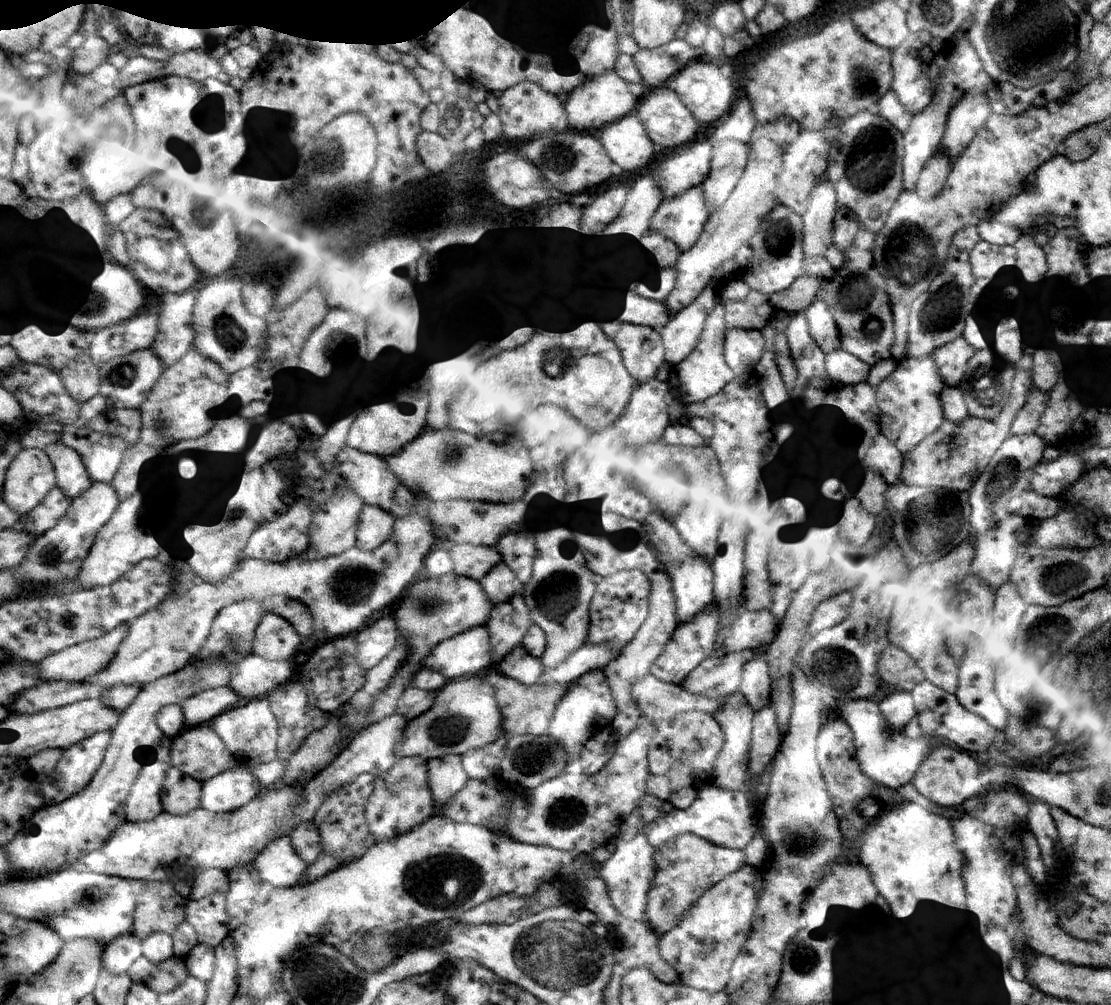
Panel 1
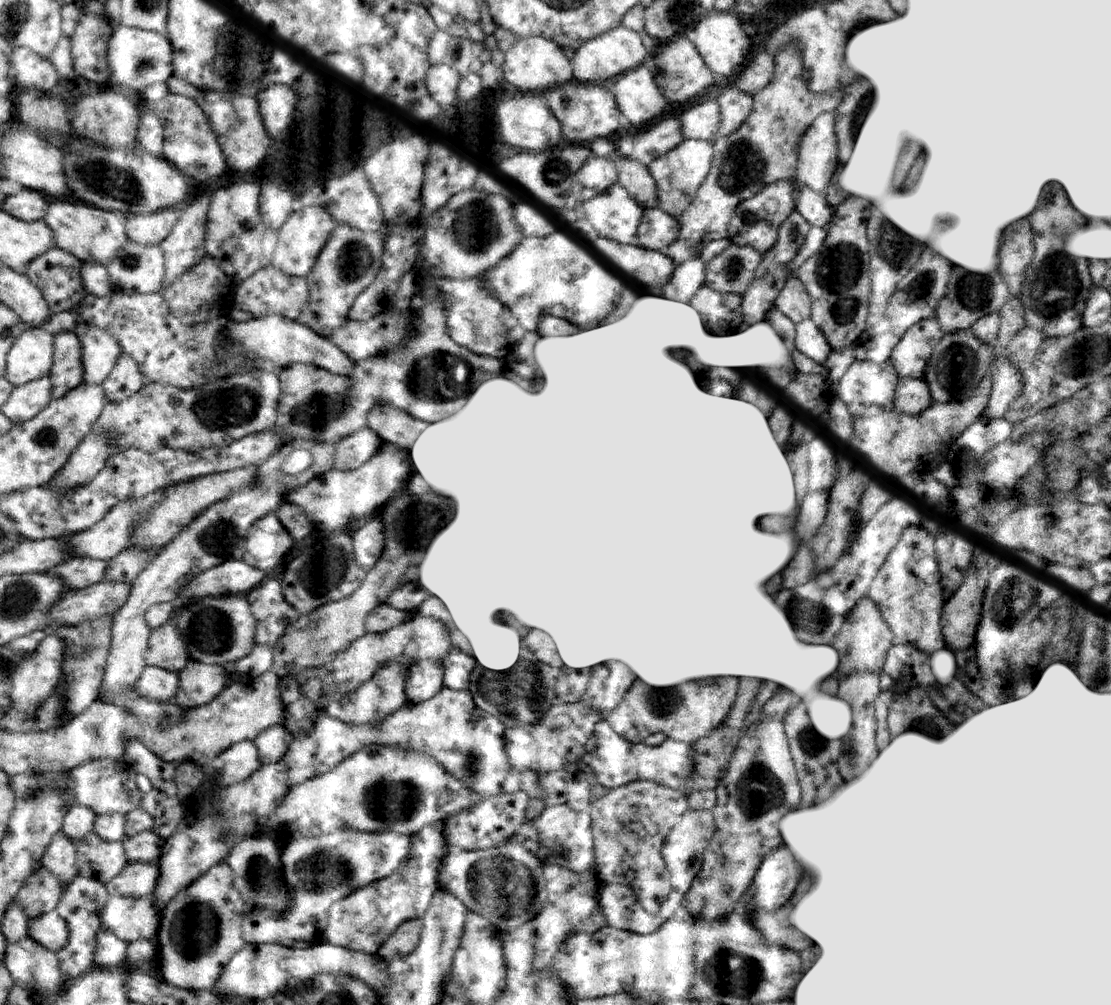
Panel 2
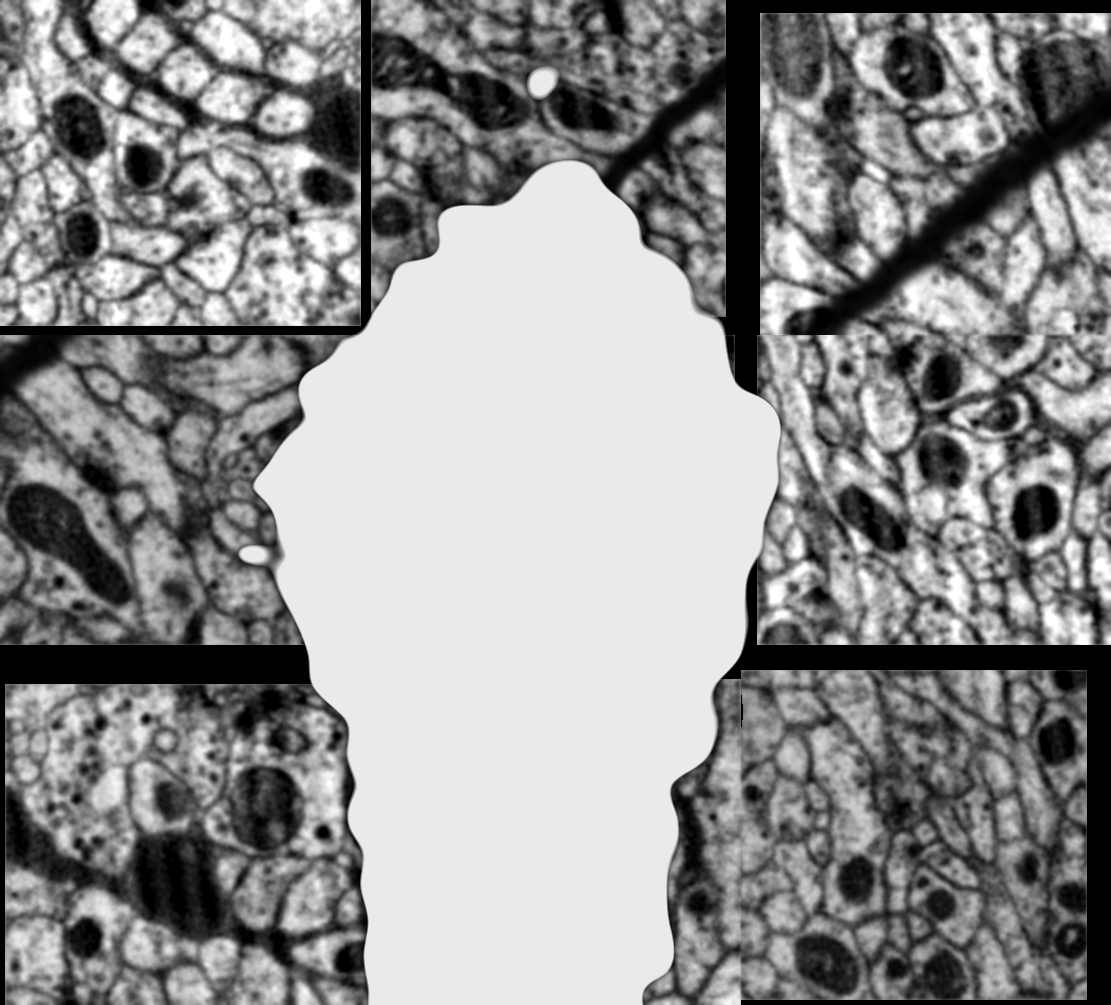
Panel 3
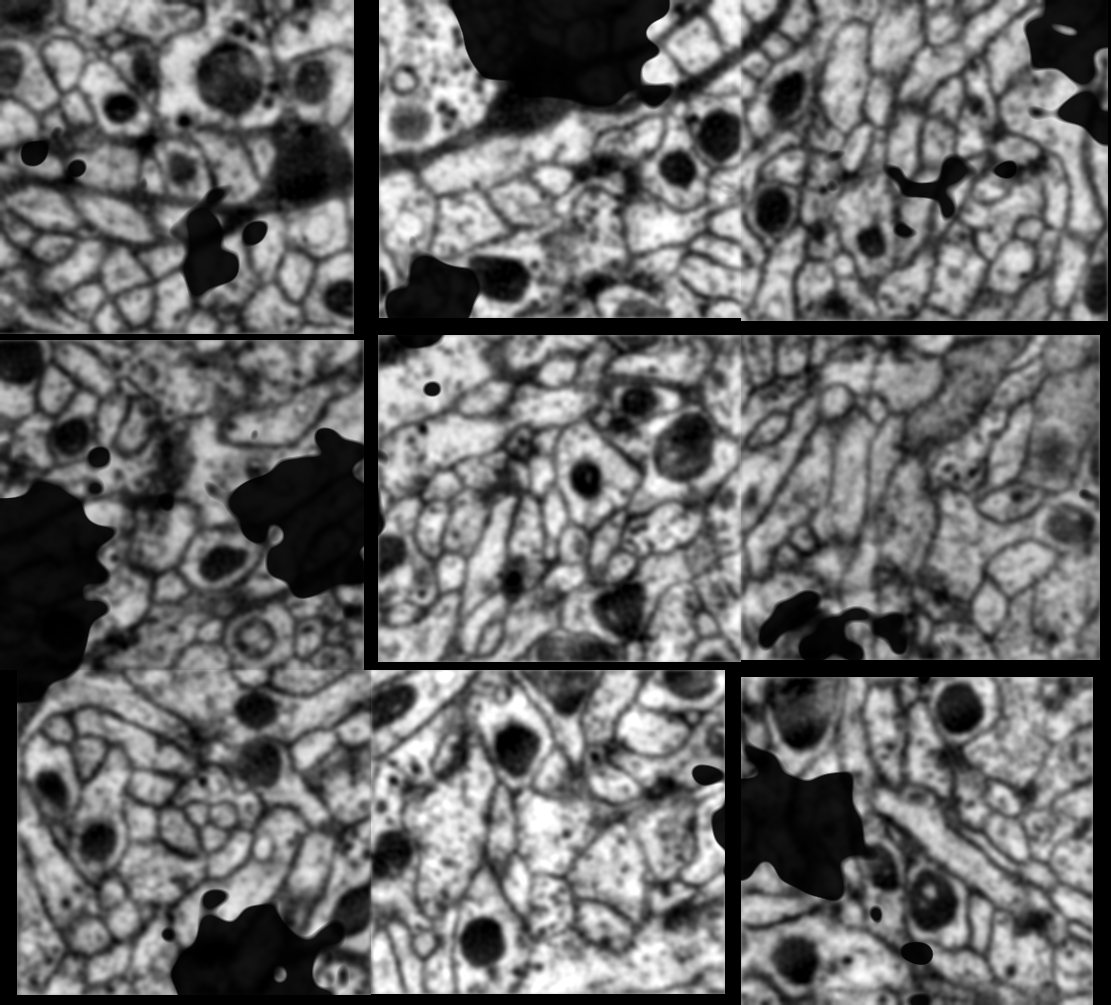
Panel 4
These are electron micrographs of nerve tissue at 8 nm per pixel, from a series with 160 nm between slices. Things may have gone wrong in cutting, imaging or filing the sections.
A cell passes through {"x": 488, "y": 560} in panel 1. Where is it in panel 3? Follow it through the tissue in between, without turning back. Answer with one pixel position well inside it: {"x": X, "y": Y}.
{"x": 377, "y": 164}

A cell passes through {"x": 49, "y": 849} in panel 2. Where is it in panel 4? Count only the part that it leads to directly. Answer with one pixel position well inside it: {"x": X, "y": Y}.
{"x": 142, "y": 821}

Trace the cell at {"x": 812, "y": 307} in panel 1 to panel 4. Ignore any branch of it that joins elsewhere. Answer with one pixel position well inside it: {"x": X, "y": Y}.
{"x": 822, "y": 244}

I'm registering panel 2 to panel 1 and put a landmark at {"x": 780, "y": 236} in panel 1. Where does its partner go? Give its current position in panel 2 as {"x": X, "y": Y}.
{"x": 773, "y": 198}

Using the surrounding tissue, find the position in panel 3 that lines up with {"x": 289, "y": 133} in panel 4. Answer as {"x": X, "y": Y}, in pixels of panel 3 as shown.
{"x": 205, "y": 860}

